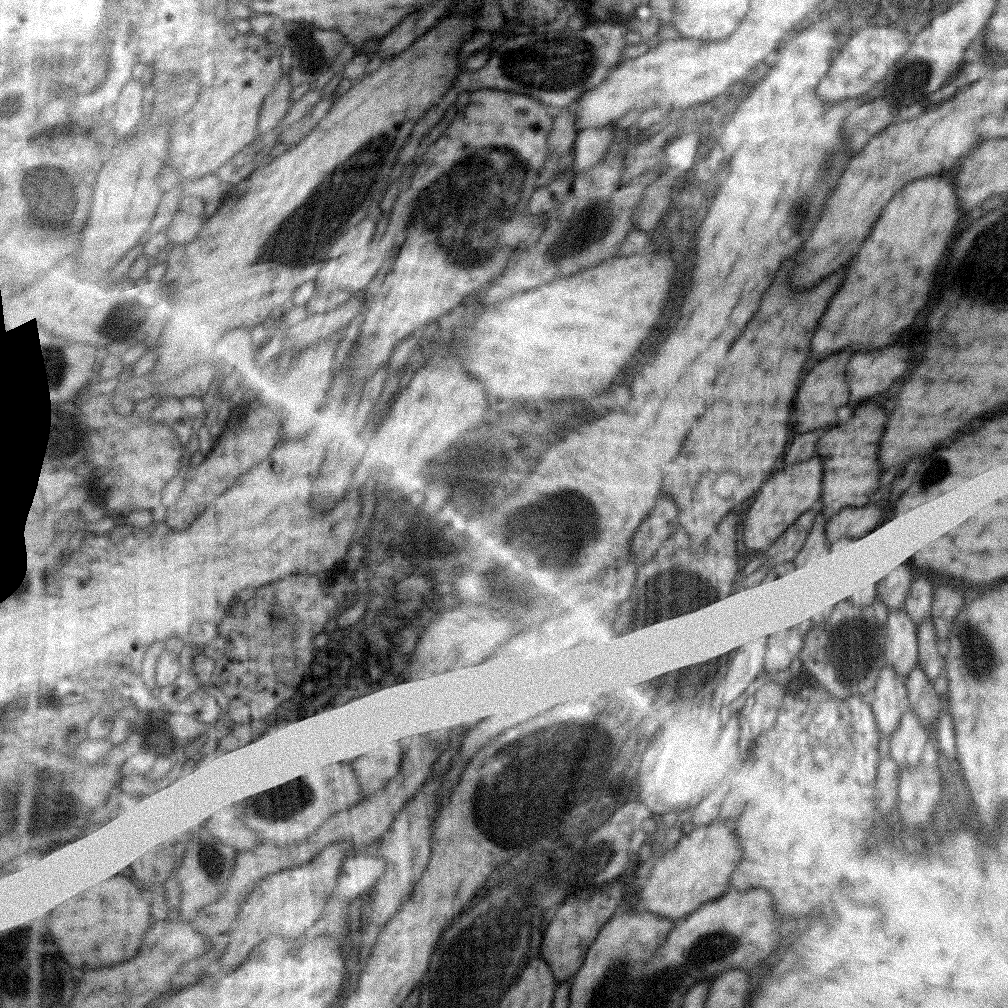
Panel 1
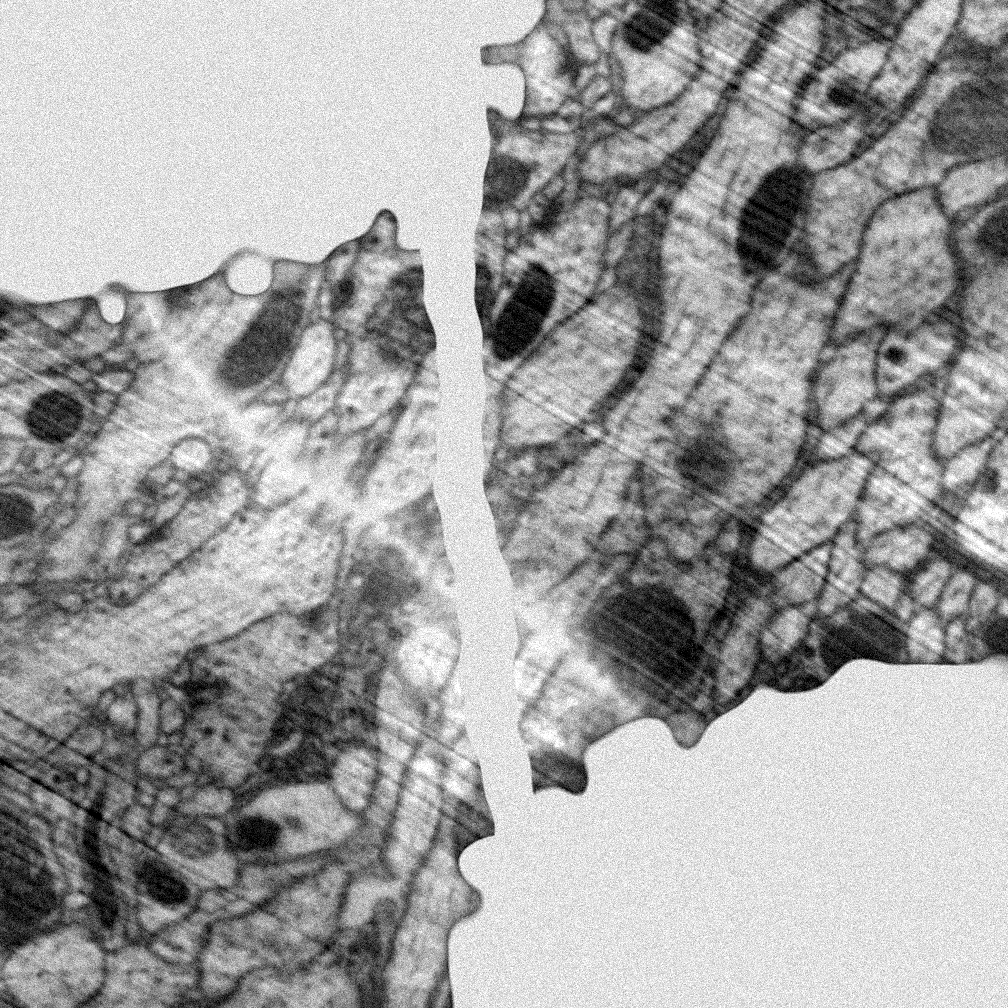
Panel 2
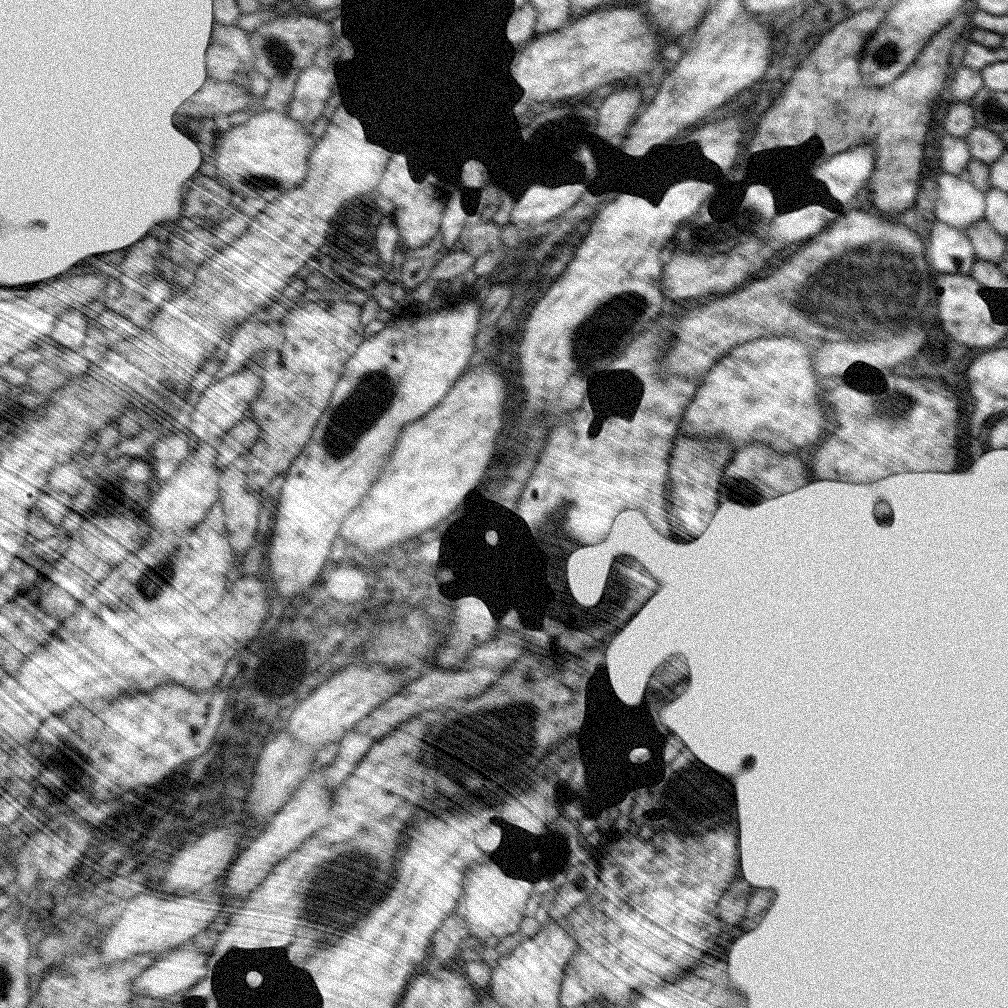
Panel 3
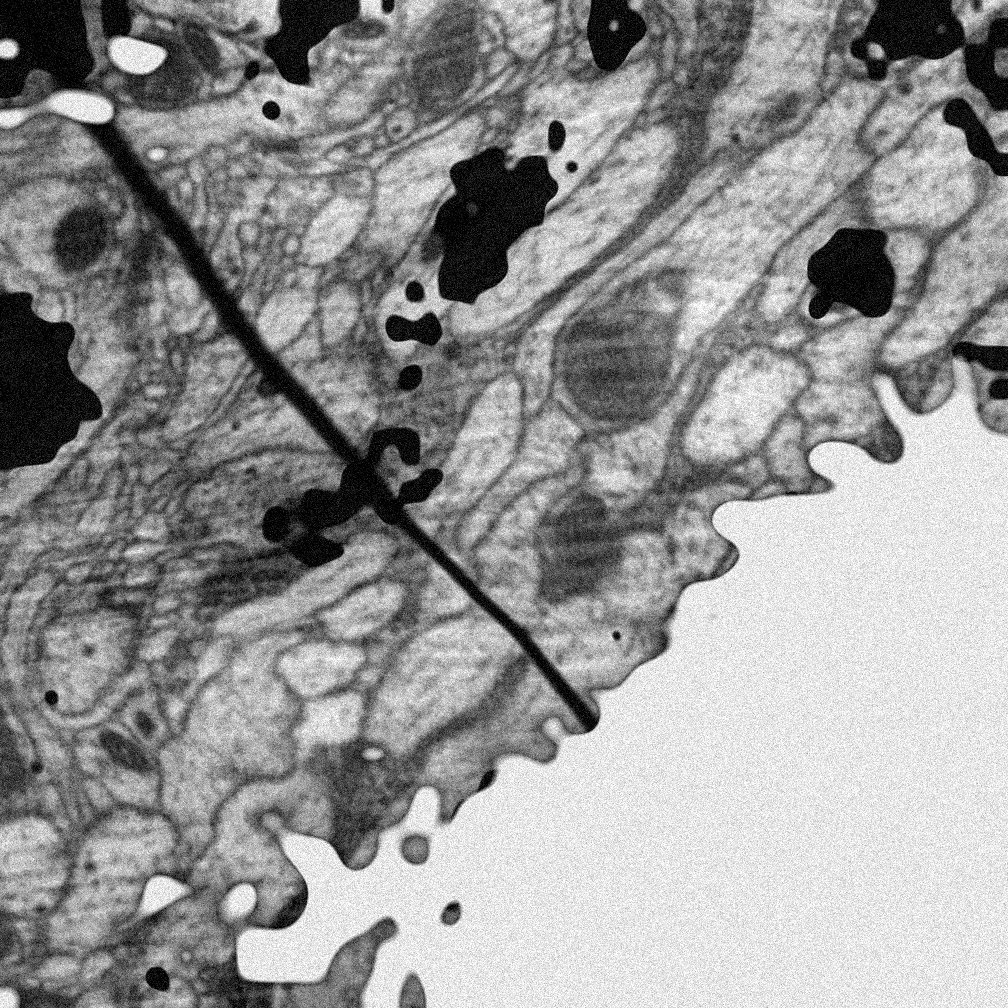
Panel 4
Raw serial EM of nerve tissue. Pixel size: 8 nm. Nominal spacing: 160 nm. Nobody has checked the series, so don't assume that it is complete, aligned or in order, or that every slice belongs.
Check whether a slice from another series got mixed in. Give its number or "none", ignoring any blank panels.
none

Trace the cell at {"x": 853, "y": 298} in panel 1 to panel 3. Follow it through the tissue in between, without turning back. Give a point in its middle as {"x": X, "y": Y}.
{"x": 765, "y": 399}

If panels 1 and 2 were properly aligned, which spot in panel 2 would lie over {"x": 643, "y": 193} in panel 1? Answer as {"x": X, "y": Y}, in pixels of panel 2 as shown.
{"x": 568, "y": 280}

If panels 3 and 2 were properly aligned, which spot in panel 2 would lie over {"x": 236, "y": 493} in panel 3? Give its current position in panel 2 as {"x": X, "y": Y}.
{"x": 351, "y": 414}

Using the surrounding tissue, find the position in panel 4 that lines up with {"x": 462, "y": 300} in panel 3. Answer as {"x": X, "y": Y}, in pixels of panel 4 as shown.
{"x": 600, "y": 86}

